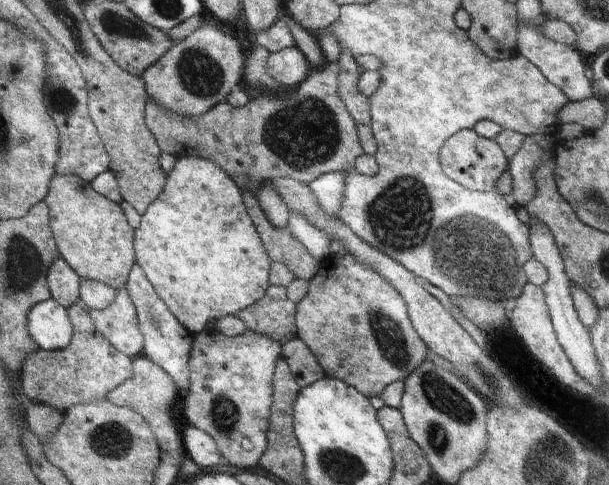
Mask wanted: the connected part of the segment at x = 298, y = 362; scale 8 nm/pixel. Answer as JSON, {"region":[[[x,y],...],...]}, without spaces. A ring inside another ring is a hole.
{"region":[[[292,338],[282,345],[282,358],[290,367],[295,381],[301,388],[320,380],[325,376],[324,369],[316,360],[314,353],[308,345],[300,338]]]}

